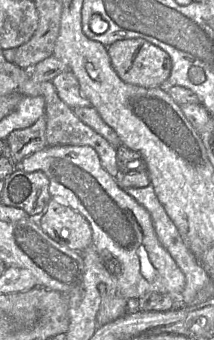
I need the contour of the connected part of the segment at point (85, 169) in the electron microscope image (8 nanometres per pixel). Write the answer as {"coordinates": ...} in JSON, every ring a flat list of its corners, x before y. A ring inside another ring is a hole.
{"coordinates":[[59,145,46,146,17,164,17,169,25,172,41,171,49,179,49,192,73,210,83,215,92,229,92,246,104,258,104,264,116,271,117,295,139,299,149,292,181,295,185,287,185,277,169,252,162,246,155,233,148,211,119,186,101,165,97,152,90,146]]}

